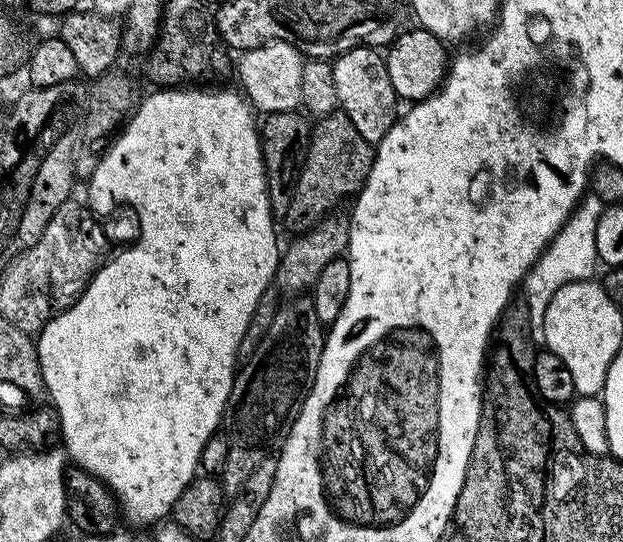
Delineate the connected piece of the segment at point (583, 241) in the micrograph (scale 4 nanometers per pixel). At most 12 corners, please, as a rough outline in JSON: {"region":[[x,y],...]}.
{"region":[[587,194],[520,285],[530,336],[560,286],[591,279],[603,202]]}

